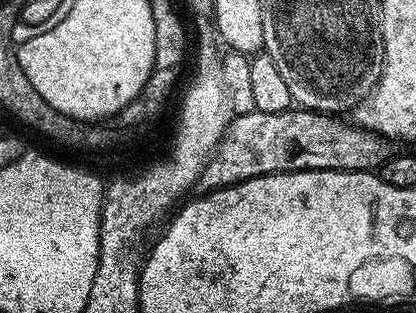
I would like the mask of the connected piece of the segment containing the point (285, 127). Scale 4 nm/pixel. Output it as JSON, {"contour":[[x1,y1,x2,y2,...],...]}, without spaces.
{"contour":[[302,107,286,113,247,113,241,114,227,125,222,134,219,146,215,148,207,166,201,171,197,182,203,193,211,193,214,189,223,189,226,185,236,185,245,179,256,180,270,173,292,173,293,171,338,171,341,169,358,169,375,171,392,156,393,149,378,133,368,133,354,123,339,121,335,115,320,115]]}

